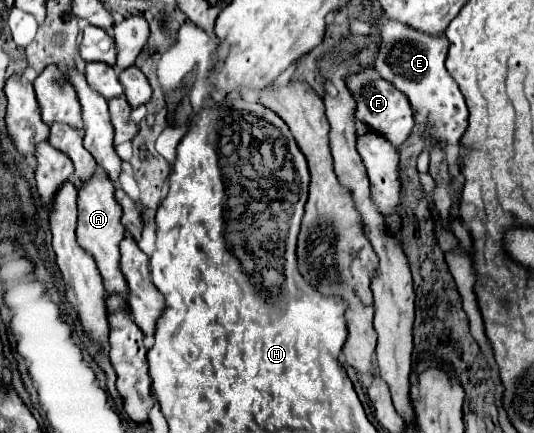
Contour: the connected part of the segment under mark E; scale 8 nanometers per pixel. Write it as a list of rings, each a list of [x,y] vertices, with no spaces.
[[[384,19],[378,23],[378,33],[380,33],[380,45],[378,45],[378,57],[374,63],[376,71],[386,81],[394,83],[394,87],[398,87],[408,95],[416,119],[422,115],[434,139],[452,147],[458,145],[460,137],[467,129],[469,112],[456,81],[448,77],[448,71],[444,67],[446,53],[448,53],[446,37],[422,35],[422,33],[416,33],[414,29],[408,29],[408,25],[402,25],[390,19]]]

